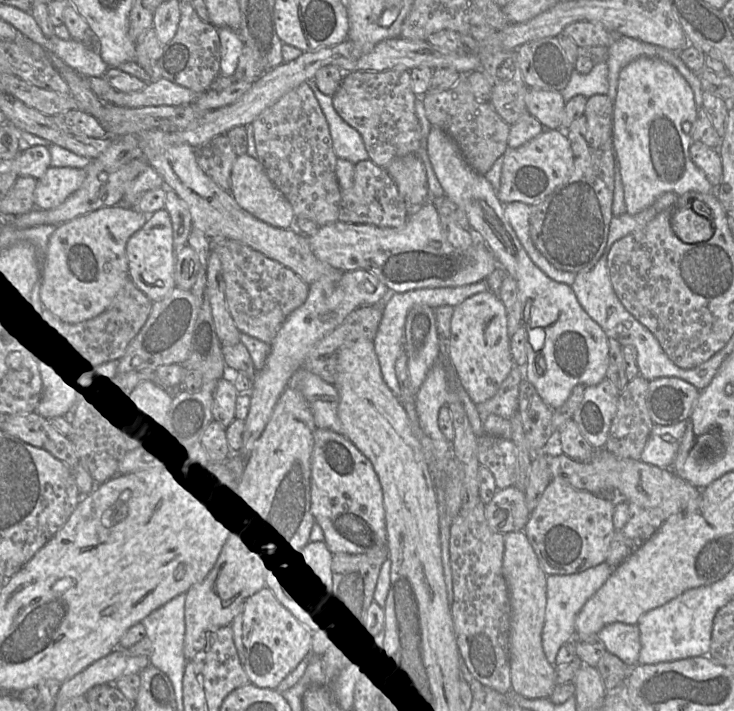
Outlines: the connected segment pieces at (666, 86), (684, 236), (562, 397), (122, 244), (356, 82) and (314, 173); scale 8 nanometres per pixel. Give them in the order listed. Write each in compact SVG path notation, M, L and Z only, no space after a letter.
M639 57L622 68L613 102L612 144L622 177L627 213L636 214L644 210L665 192L683 195L687 192L707 194L715 190L702 170L691 160L689 147L693 141L689 133L682 130L684 122L692 125L696 114L697 108L690 85L669 63L658 58Z
M693 201L692 204L709 217L700 216L691 208L676 209L671 218L672 230L684 243L707 241L714 233L710 210L702 202Z
M432 126L430 129L427 136L427 152L445 197L461 208L470 226L478 232L482 242L493 253L498 265L517 282L523 326L527 330L529 340L524 379L536 388L544 403L553 410L567 401L576 385L592 386L605 379L609 361L609 337L582 308L571 286L552 280L533 263L504 214L505 205L499 200L497 192L485 176L470 167L455 141L438 127Z
M124 206L104 207L57 226L49 238L40 300L43 309L67 323L80 323L103 313L129 278L126 245L148 221L149 214Z
M366 70L345 72L332 104L338 115L359 132L369 159L385 168L395 158L418 153L421 125L415 110L417 99L409 70Z
M304 82L286 93L251 124L258 160L271 182L289 201L296 217L311 220L318 227L338 221L342 198L342 190L335 173L338 157L333 150L328 123L309 84Z

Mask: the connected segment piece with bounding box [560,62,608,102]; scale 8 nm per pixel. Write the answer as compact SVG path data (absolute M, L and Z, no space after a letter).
M605 62L594 63L587 74L580 74L573 68L568 84L560 91L561 95L565 102L576 95L583 95L586 98L593 95L605 95L608 93L607 76L608 68Z

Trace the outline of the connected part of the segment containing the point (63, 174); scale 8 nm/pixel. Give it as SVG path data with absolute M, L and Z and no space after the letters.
M49 167L34 191L34 209L50 210L62 204L85 181L85 168Z

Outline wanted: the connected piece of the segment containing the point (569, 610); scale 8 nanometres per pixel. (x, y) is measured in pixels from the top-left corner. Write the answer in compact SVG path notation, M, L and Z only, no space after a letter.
M602 562L585 571L566 575L547 575L547 604L545 623L542 631L542 646L549 663L555 665L561 646L571 641L576 634L575 619L587 600L605 583L612 567Z

